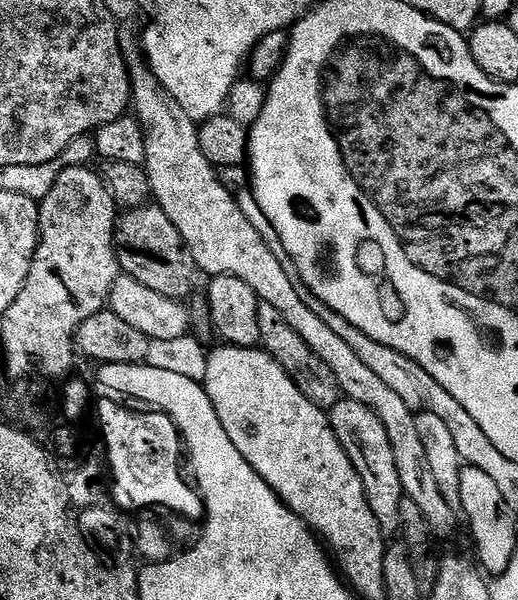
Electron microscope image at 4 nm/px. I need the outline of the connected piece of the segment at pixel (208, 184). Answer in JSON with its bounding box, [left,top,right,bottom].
[119,30,457,536]

